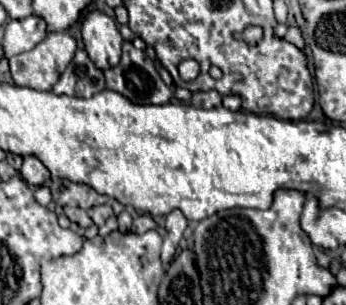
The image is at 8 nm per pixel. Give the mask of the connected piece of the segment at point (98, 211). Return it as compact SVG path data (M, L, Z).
M103 204L103 206L93 206L91 210L89 210L89 216L91 216L91 220L97 224L97 226L101 226L109 216L113 214L113 208L109 206L109 204Z

